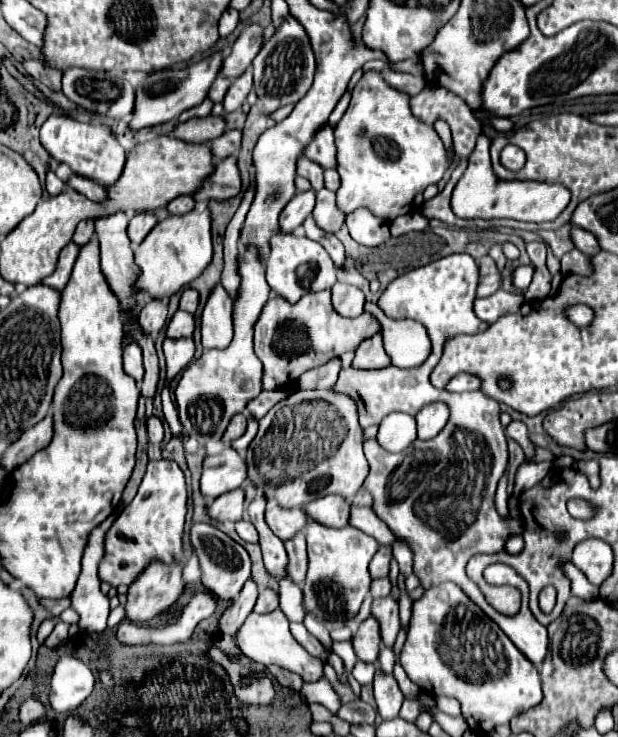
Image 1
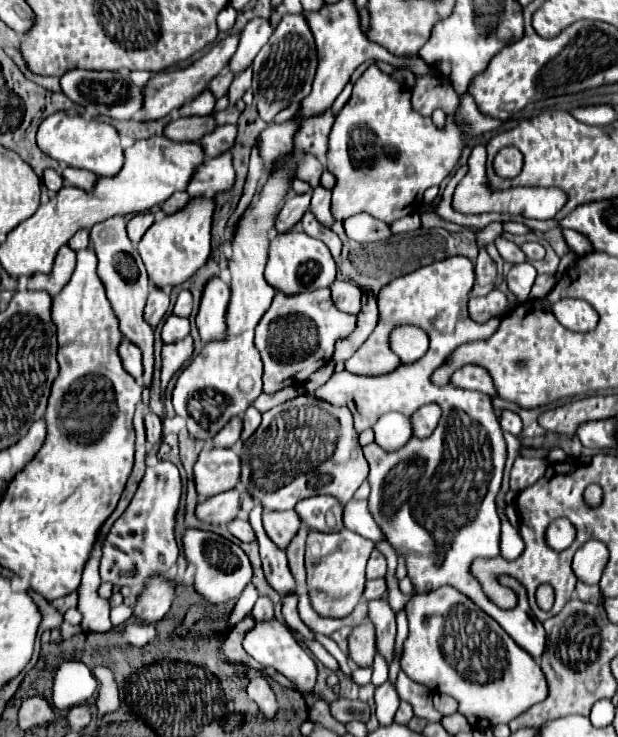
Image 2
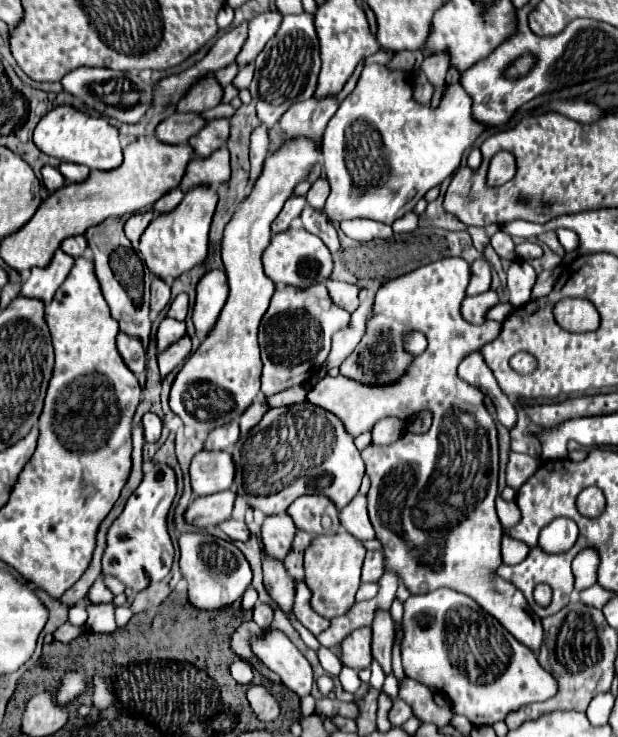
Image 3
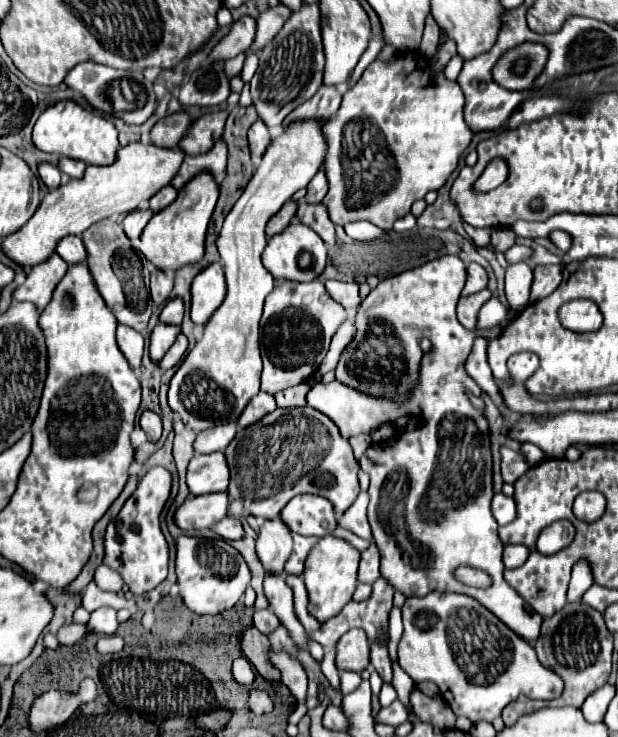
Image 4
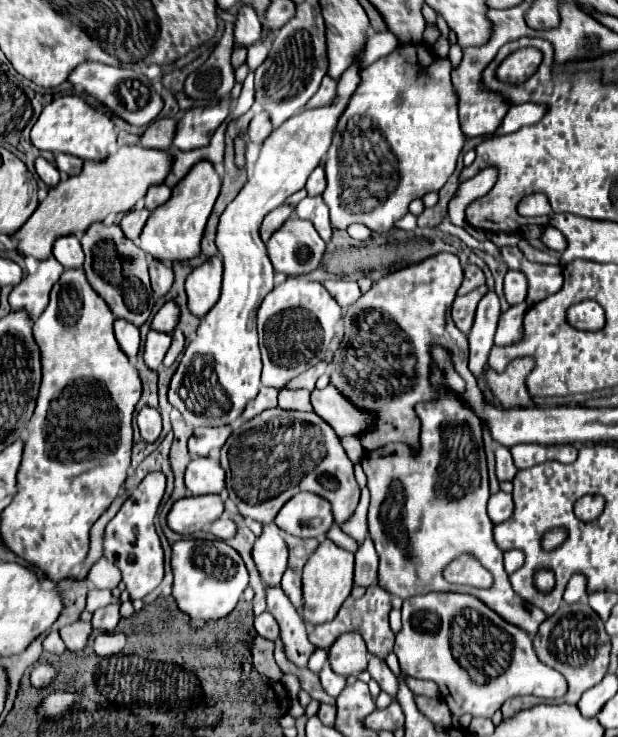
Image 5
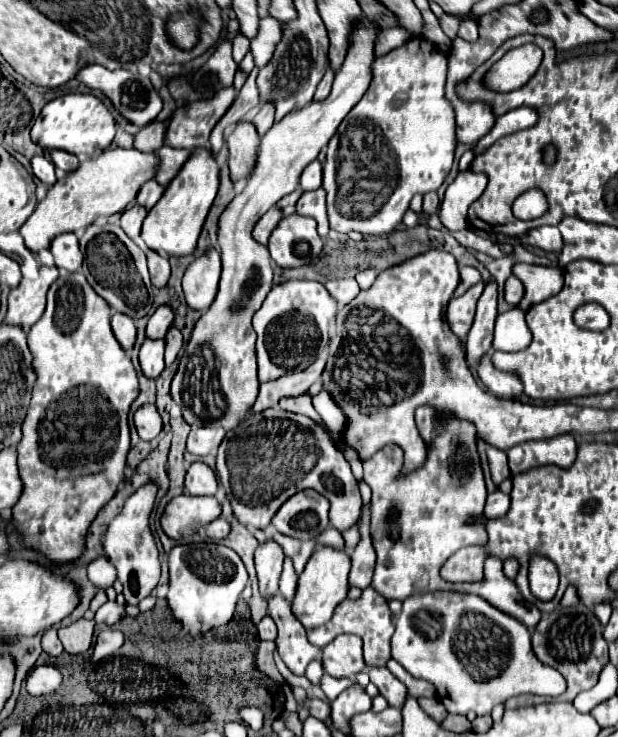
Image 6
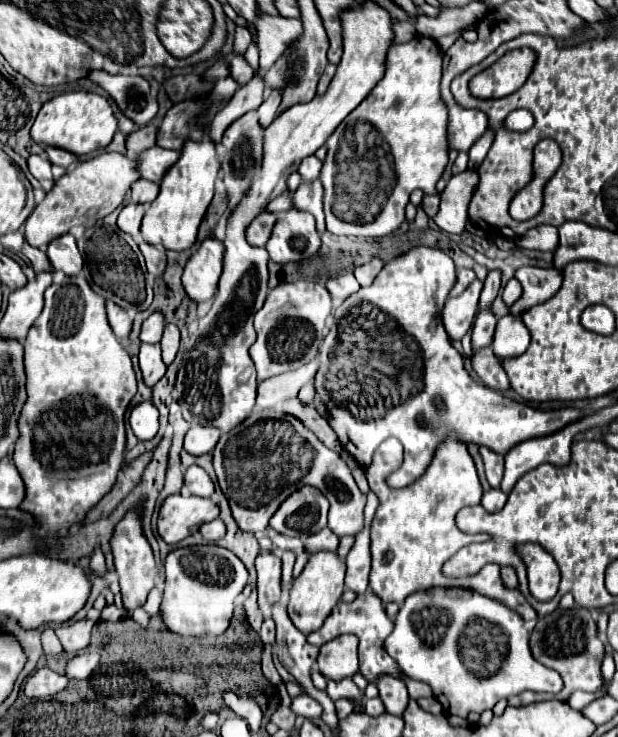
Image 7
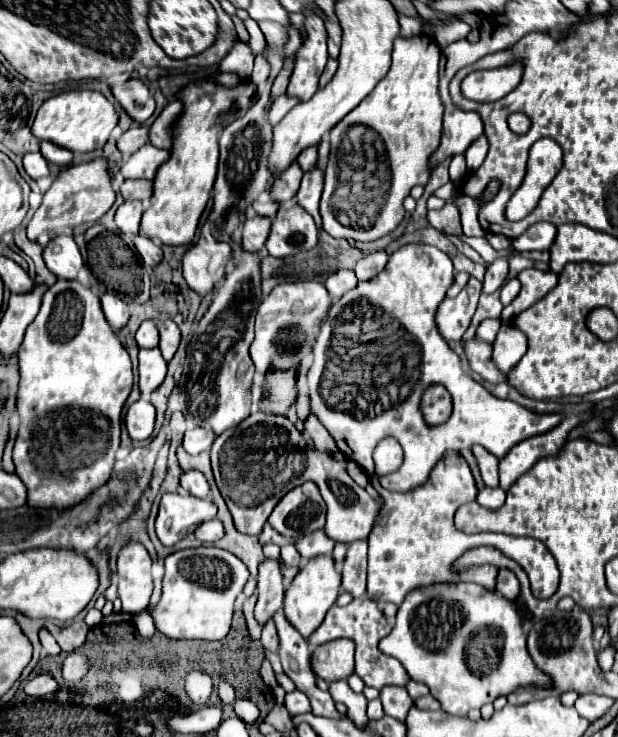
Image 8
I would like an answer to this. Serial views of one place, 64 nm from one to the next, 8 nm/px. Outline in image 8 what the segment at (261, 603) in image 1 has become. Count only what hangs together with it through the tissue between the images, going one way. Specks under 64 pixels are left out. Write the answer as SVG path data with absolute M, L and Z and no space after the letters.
M268 622L268 626L264 626L260 642L262 642L264 650L268 650L268 652L276 652L276 646L278 646L278 634L276 634L276 626L274 626L274 622Z

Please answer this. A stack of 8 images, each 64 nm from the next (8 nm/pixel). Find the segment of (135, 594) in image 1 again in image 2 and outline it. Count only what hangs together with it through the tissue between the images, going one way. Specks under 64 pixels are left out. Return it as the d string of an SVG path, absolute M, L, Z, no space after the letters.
M158 576L154 578L152 584L144 586L138 604L134 608L134 616L144 620L146 624L158 624L170 610L172 600L174 600L174 586L166 576Z

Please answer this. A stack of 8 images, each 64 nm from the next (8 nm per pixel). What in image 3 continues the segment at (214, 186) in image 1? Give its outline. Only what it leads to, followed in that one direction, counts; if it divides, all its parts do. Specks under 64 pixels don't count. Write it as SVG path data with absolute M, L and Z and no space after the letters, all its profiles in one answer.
M220 146L220 150L212 152L208 158L192 158L188 162L188 170L180 182L180 190L188 190L198 184L220 184L230 178L230 156L228 148Z

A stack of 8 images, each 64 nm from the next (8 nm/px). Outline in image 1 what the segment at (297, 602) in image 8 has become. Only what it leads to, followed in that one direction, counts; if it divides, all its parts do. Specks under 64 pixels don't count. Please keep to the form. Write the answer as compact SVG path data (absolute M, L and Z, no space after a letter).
M316 522L306 526L308 542L308 576L304 582L304 606L320 620L340 622L358 612L364 596L370 588L368 562L378 550L378 542L364 532L346 526L346 528L326 528Z

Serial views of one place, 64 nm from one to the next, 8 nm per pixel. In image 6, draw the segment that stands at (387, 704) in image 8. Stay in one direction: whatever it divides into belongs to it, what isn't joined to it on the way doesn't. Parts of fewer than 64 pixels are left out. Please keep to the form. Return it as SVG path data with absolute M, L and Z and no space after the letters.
M370 668L368 674L370 674L370 682L374 682L380 694L388 700L388 706L392 708L404 706L402 702L408 696L408 690L388 668Z

